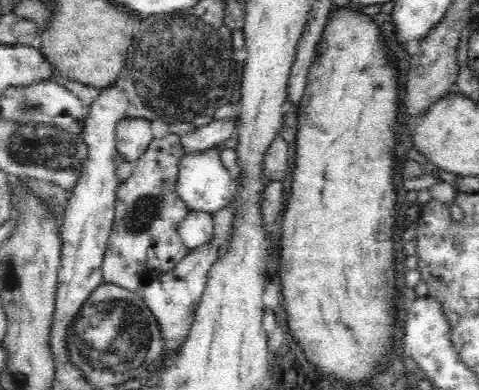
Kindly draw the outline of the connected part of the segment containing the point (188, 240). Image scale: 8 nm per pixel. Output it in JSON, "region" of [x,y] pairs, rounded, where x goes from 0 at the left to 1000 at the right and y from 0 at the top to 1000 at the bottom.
{"region":[[[395,538],[374,572],[374,600],[384,631],[399,644],[443,615],[445,549]]]}

